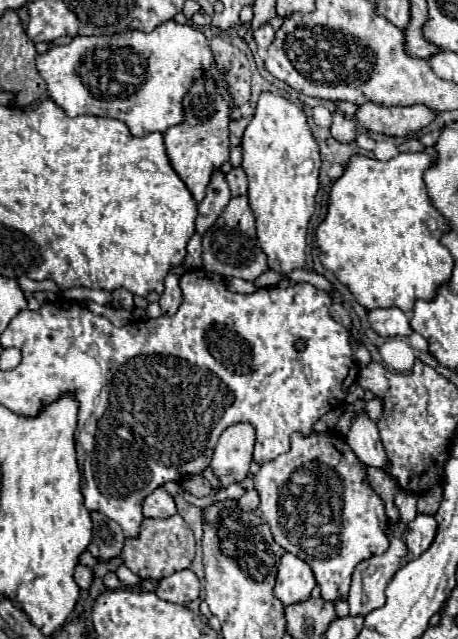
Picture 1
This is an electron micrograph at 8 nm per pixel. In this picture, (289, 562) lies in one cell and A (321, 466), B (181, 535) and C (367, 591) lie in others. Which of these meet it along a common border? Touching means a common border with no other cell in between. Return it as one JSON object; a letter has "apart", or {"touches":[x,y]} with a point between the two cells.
{"A":{"touches":[303,561]},"B":"apart","C":"apart"}

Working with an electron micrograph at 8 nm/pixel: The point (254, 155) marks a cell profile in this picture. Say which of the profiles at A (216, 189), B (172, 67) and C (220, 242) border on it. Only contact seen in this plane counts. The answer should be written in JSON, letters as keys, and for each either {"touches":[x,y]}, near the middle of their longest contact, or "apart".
{"A":"apart","B":"apart","C":{"touches":[256,233]}}

